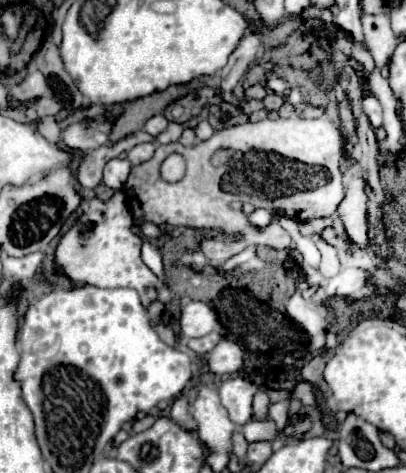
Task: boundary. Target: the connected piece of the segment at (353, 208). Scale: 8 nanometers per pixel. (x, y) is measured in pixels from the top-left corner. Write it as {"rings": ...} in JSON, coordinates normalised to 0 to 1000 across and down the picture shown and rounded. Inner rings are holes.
{"rings":[[[877,372],[857,397],[852,414],[828,444],[833,465],[842,469],[852,495],[852,520],[901,524],[906,520],[906,410],[897,376]]]}

